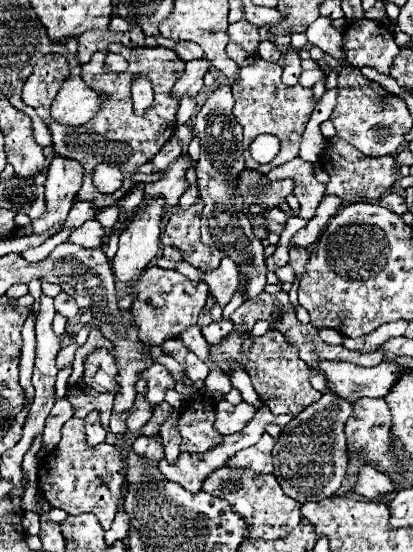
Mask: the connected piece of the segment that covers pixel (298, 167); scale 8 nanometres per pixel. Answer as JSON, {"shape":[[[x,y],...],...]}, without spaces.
{"shape":[[[294,157],[292,161],[276,167],[268,173],[270,179],[292,179],[294,181],[294,195],[300,201],[300,217],[306,221],[314,217],[318,203],[324,199],[324,185],[320,185],[314,177],[314,163],[304,161],[302,157]]]}

